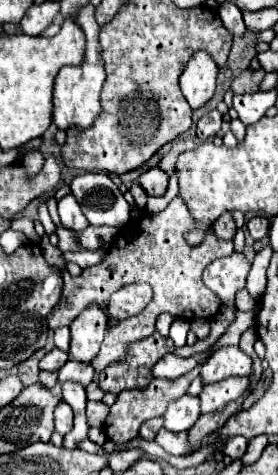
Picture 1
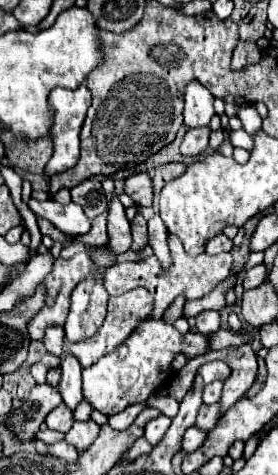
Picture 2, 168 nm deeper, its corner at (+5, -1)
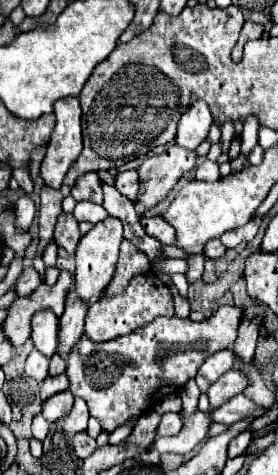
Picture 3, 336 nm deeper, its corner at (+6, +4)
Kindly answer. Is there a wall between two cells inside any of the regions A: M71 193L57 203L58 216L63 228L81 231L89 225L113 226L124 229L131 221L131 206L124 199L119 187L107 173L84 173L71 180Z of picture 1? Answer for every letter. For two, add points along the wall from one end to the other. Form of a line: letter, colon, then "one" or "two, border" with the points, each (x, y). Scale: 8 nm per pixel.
A: two, border (72, 194), (80, 209), (89, 224)

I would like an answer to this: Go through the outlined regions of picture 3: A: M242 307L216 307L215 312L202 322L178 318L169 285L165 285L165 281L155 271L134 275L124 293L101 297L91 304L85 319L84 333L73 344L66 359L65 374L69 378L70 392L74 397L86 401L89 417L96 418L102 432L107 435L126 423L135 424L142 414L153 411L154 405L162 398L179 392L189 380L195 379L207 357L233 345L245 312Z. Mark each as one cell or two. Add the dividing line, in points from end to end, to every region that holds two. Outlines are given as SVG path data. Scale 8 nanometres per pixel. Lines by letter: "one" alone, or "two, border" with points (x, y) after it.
A: two, border (174, 315), (160, 316), (131, 333), (106, 341), (96, 341), (84, 333)

